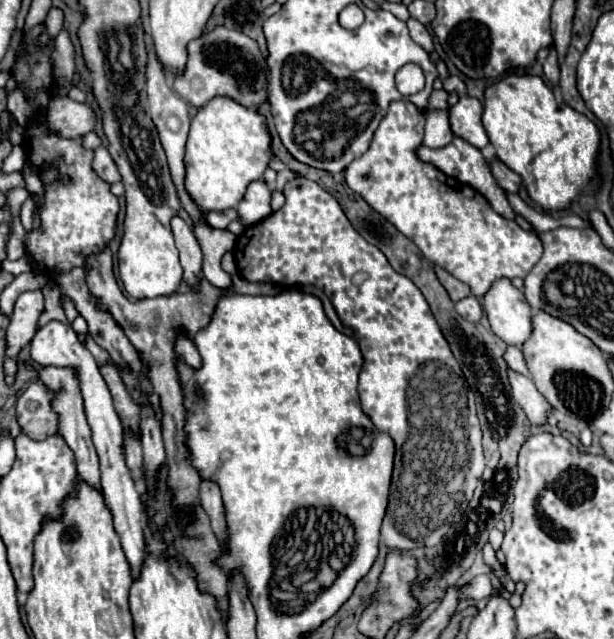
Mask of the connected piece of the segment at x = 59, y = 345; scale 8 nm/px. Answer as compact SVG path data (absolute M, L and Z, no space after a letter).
M51 321L35 333L35 337L31 341L31 359L43 367L47 367L47 365L71 367L77 373L79 389L81 389L83 403L85 403L87 423L91 427L93 443L95 443L95 449L97 449L97 455L101 461L103 495L107 499L107 507L113 515L113 527L121 539L121 547L123 547L127 563L131 567L131 577L139 579L143 559L147 559L147 553L145 553L145 521L147 521L147 517L143 511L139 489L135 489L135 481L131 479L131 473L123 459L123 427L121 427L119 415L113 407L111 393L107 391L107 383L99 375L99 367L97 367L93 355L87 351L87 347L83 343L79 343L79 337L73 331L73 327L65 325L61 321Z

